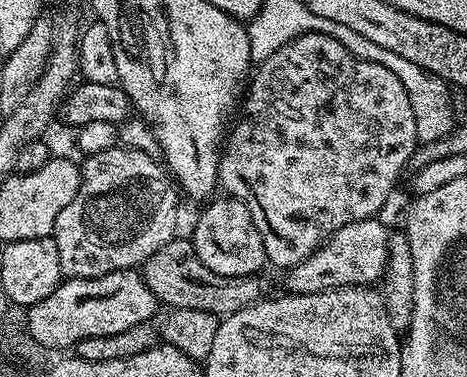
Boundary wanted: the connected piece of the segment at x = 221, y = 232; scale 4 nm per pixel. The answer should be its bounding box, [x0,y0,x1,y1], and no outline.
[190,195,266,277]

